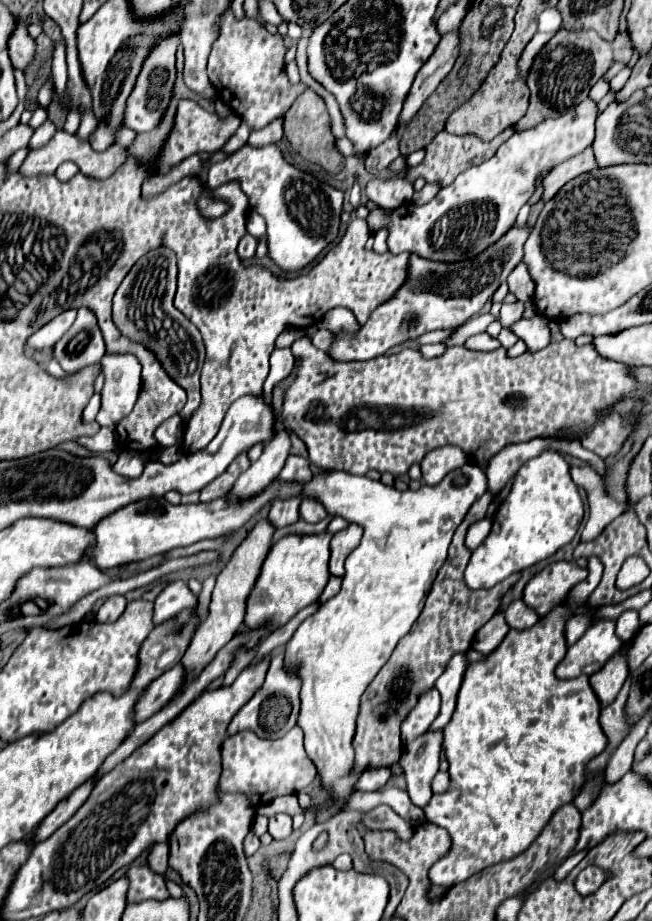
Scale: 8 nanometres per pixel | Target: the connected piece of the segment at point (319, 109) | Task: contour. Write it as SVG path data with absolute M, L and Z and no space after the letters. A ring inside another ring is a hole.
M307 88L295 100L295 104L287 110L287 114L283 118L283 130L285 130L285 136L287 136L289 144L291 144L291 148L301 158L305 158L307 162L319 164L329 174L339 174L343 170L345 156L339 154L339 150L335 146L335 136L331 132L331 120L329 120L329 114L327 114L327 106L325 106L325 100L317 92Z

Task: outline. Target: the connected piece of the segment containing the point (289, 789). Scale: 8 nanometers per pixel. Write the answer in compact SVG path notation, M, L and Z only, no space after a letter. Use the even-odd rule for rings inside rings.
M295 726L277 740L263 740L251 730L229 736L223 742L223 772L219 780L221 792L243 792L253 808L269 804L277 796L297 794L317 778L315 764L303 748L303 730Z

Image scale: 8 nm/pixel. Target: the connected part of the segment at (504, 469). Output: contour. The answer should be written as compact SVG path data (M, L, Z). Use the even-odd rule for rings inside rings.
M533 438L529 442L509 444L509 446L505 446L501 452L497 452L489 460L487 470L485 470L487 478L489 478L489 492L495 492L493 506L499 504L501 490L517 474L517 470L521 468L521 464L525 460L533 458L533 456L539 456L539 452L543 452L543 450L557 450L557 452L565 452L565 454L577 456L577 458L589 462L597 474L601 474L601 476L605 474L603 460L597 454L585 450L579 440L567 440L567 438Z

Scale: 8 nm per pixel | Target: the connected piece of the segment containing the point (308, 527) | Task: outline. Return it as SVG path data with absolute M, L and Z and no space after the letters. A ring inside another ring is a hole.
M328 515L327 518L325 518L323 522L319 522L319 524L309 524L309 522L305 522L305 520L299 520L299 522L293 524L293 526L287 526L287 528L281 528L281 530L275 530L271 544L275 544L277 540L281 540L283 536L289 536L289 534L321 534L321 532L325 532L325 528L327 528L332 519L333 516Z

